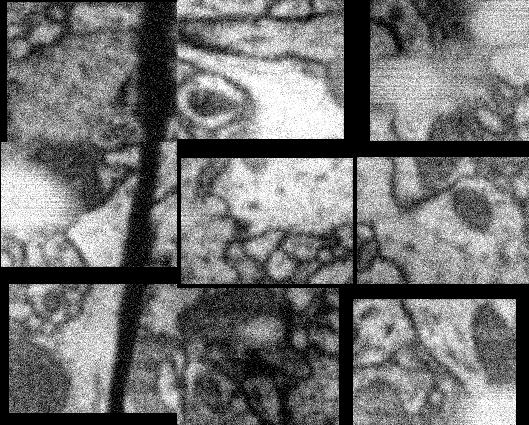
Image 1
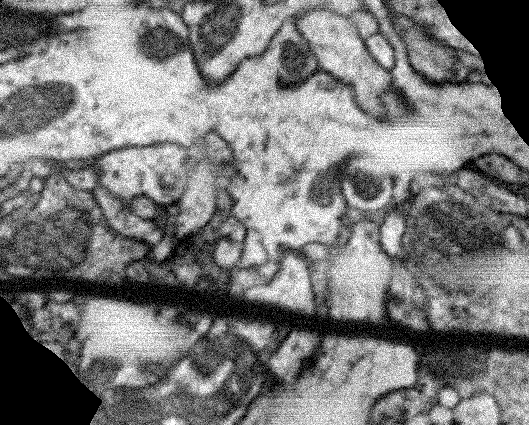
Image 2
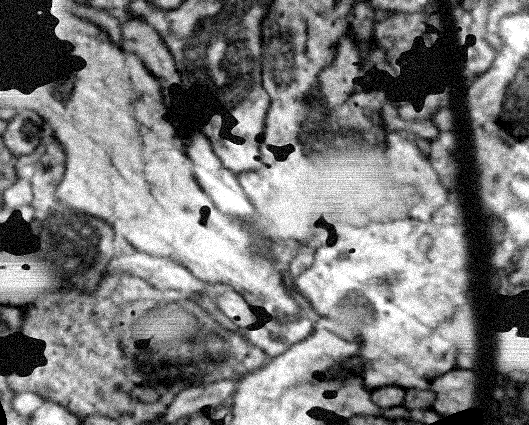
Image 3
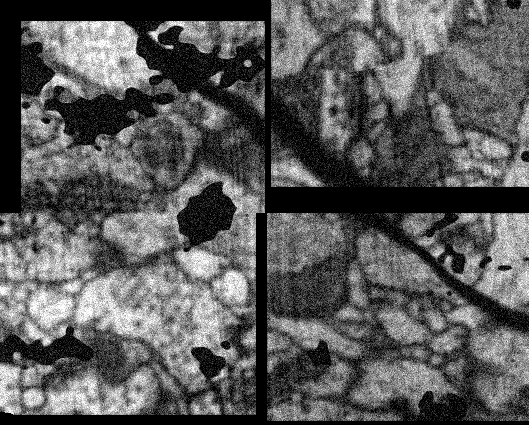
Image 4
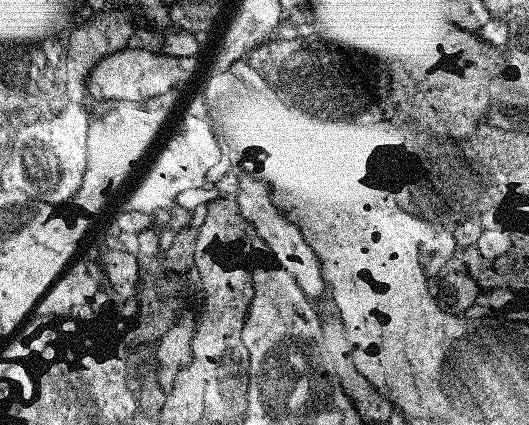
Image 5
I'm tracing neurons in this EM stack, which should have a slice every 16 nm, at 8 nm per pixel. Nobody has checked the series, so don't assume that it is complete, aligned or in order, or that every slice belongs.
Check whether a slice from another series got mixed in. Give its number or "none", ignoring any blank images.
4

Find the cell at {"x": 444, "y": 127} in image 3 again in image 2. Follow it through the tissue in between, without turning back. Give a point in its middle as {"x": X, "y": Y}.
{"x": 143, "y": 209}

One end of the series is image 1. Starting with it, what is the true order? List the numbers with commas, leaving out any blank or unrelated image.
1, 2, 3, 5

